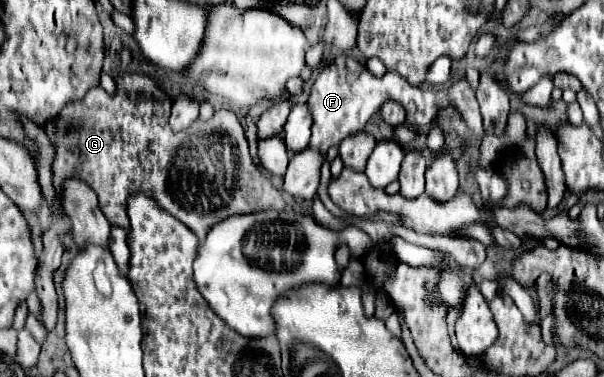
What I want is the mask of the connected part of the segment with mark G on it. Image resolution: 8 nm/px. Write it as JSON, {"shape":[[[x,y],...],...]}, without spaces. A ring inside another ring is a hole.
{"shape":[[[135,73],[117,75],[117,93],[115,93],[113,97],[109,97],[101,87],[97,87],[95,91],[91,91],[89,97],[85,97],[85,99],[81,99],[81,101],[71,101],[71,103],[67,103],[65,109],[59,113],[59,117],[49,119],[49,121],[43,125],[45,133],[49,135],[49,139],[51,139],[53,145],[55,145],[55,151],[57,151],[55,163],[53,163],[53,185],[55,185],[55,189],[59,191],[57,185],[59,185],[65,177],[77,175],[79,179],[83,179],[85,183],[89,183],[89,187],[93,187],[99,197],[103,197],[103,211],[105,211],[107,215],[111,215],[109,221],[111,221],[113,225],[117,225],[117,227],[127,229],[127,231],[129,231],[129,219],[127,219],[127,213],[125,213],[125,205],[127,205],[125,199],[127,199],[131,193],[145,191],[147,195],[155,197],[155,201],[157,201],[163,209],[167,209],[171,215],[183,217],[183,223],[185,223],[201,241],[203,241],[203,237],[207,235],[209,227],[213,227],[215,223],[219,223],[221,219],[227,219],[227,217],[231,217],[231,215],[253,213],[253,211],[261,211],[261,209],[281,209],[281,211],[285,209],[285,199],[281,199],[279,193],[269,191],[269,187],[263,191],[263,185],[255,185],[257,167],[255,167],[255,163],[253,163],[253,159],[251,159],[251,155],[249,155],[249,145],[247,145],[245,131],[243,131],[243,127],[241,127],[241,123],[239,123],[239,119],[237,119],[237,115],[235,115],[233,111],[227,111],[227,109],[215,111],[215,115],[213,115],[209,121],[199,121],[199,119],[197,119],[187,131],[181,131],[181,133],[173,133],[173,131],[171,131],[171,127],[169,127],[169,111],[171,111],[171,97],[169,97],[151,77],[147,77],[147,75],[135,75]],[[129,95],[137,95],[137,99],[133,99],[133,103],[129,103]]]}

